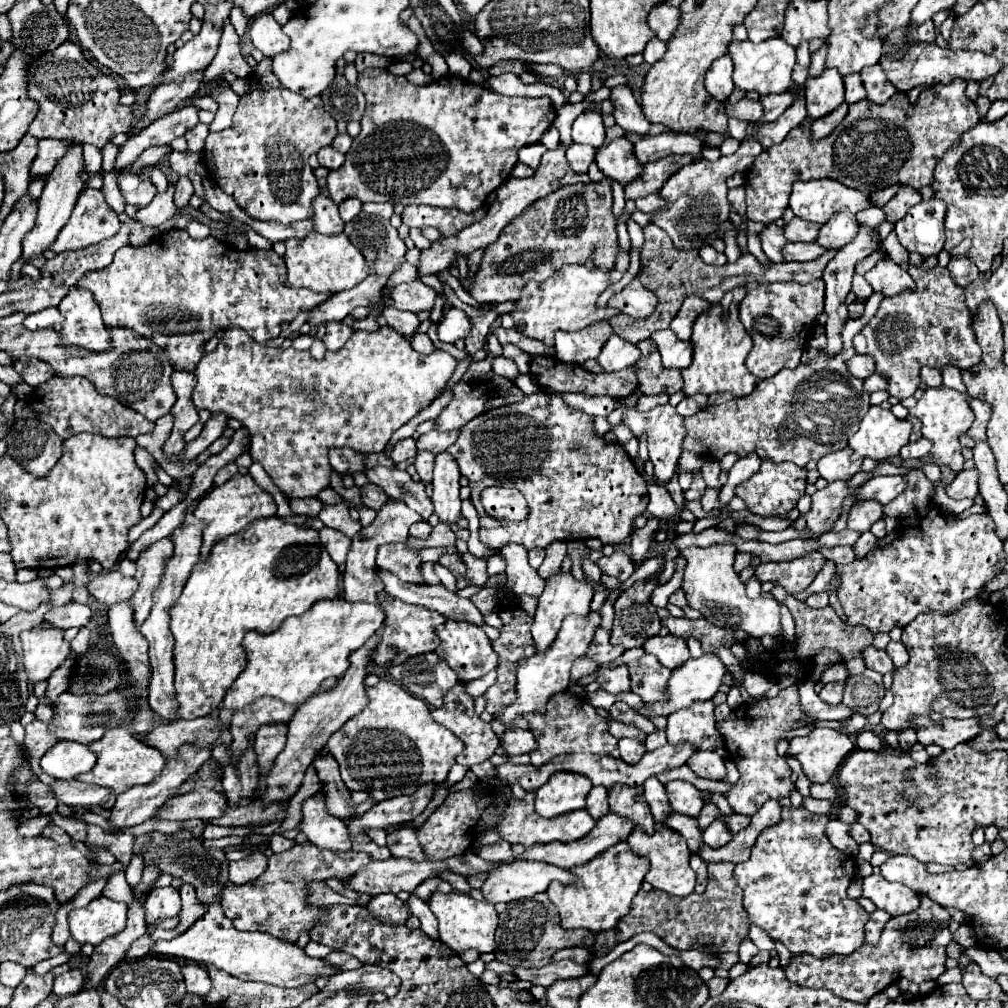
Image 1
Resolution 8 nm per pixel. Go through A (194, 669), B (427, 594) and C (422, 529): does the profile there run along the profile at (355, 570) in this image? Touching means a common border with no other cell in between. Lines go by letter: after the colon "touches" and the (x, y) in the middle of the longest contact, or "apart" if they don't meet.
A: touches (340, 583)
B: touches (379, 577)
C: touches (411, 525)

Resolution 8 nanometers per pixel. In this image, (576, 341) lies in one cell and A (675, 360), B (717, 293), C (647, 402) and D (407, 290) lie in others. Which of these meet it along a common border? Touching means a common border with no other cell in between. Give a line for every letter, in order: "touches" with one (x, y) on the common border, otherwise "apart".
A: apart
B: touches (611, 327)
C: apart
D: apart

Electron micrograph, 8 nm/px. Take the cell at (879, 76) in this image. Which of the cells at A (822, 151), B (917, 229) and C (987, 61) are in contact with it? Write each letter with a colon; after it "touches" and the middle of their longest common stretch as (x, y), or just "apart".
A: touches (880, 104)
B: apart
C: touches (887, 77)

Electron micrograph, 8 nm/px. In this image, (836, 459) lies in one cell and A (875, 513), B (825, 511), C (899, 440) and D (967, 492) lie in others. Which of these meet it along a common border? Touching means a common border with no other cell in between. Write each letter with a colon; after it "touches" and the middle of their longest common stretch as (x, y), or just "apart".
A: apart
B: touches (837, 480)
C: touches (853, 453)
D: apart

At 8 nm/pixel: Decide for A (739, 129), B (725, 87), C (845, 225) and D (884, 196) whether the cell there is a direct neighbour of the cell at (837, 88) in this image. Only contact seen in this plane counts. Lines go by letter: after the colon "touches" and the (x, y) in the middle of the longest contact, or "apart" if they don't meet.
A: apart
B: apart
C: apart
D: apart

